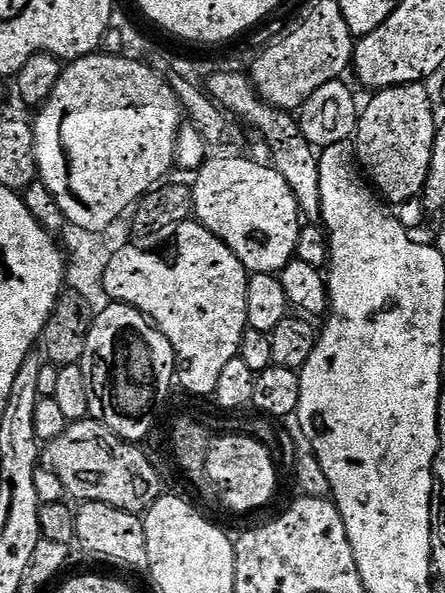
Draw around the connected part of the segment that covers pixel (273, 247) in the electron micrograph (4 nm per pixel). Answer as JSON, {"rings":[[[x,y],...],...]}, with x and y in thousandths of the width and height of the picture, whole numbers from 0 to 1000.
{"rings":[[[485,266],[461,272],[438,295],[431,314],[436,368],[461,381],[481,398],[490,398],[535,432],[560,464],[627,464],[643,445],[667,433],[665,413],[679,383],[679,356],[665,337],[665,325],[643,310],[638,298],[609,278],[564,273],[557,266]]]}

